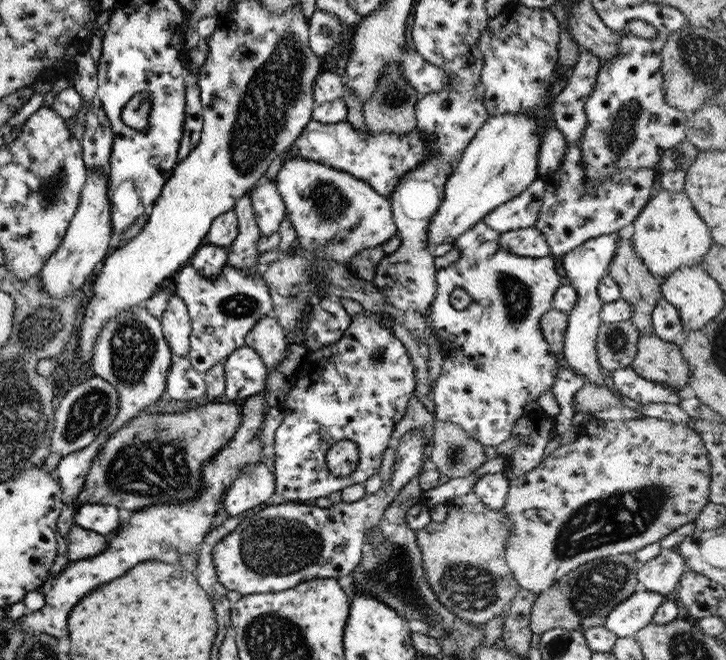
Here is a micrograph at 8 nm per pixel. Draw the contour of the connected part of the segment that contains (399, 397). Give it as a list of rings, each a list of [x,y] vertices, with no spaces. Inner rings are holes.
[[[363,310],[361,314],[352,317],[350,326],[344,331],[342,338],[331,345],[326,345],[316,351],[308,352],[306,355],[306,360],[308,360],[307,370],[305,370],[302,376],[297,380],[294,380],[293,378],[290,380],[294,382],[292,389],[284,396],[284,399],[278,403],[278,408],[281,410],[283,420],[275,431],[275,443],[272,447],[273,450],[271,454],[271,467],[275,474],[275,493],[278,494],[278,496],[282,496],[282,498],[286,498],[288,502],[299,504],[322,498],[322,496],[327,498],[332,492],[344,490],[344,488],[348,488],[348,486],[352,486],[352,484],[365,483],[370,476],[374,476],[374,474],[381,472],[382,454],[384,454],[384,450],[388,448],[390,436],[392,436],[392,432],[394,432],[394,426],[402,420],[408,407],[408,401],[414,396],[417,387],[417,377],[414,365],[411,361],[411,355],[407,348],[402,344],[402,341],[393,334],[391,328],[382,327],[382,319],[384,318],[392,320],[393,317],[391,317],[390,314],[385,316],[383,312],[369,312],[368,310]],[[376,353],[382,355],[382,360],[376,360],[376,358],[374,358]],[[344,439],[358,443],[358,466],[356,466],[356,470],[354,470],[350,476],[336,478],[336,476],[328,470],[326,453],[328,453],[328,449],[330,449],[334,443],[338,443],[338,441]]]

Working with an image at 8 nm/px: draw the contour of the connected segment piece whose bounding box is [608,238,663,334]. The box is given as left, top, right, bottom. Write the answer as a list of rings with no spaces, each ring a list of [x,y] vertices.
[[[621,238],[618,251],[610,262],[608,273],[614,282],[616,282],[616,285],[620,287],[621,298],[633,307],[630,318],[631,323],[638,328],[641,334],[653,334],[651,315],[657,303],[663,299],[662,291],[660,290],[660,281],[654,278],[646,269],[643,261],[635,254],[630,241]]]

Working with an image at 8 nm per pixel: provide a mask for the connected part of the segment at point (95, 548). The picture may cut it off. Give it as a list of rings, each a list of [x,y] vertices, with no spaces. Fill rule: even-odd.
[[[73,523],[66,536],[66,546],[67,557],[71,561],[92,558],[100,554],[104,548],[108,548],[108,536],[92,530],[84,530]]]

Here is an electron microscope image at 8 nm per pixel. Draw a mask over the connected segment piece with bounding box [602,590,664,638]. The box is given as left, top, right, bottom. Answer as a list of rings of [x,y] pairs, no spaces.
[[[649,590],[636,591],[620,602],[604,620],[604,627],[620,638],[634,637],[638,630],[648,626],[664,595]]]

